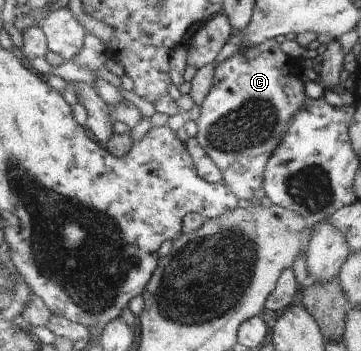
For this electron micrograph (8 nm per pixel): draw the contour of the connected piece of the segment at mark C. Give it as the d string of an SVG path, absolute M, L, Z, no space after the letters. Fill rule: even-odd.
M275 40L254 47L242 46L232 57L215 64L214 85L200 106L200 115L196 120L197 139L224 174L225 185L235 192L241 202L248 205L256 197L258 189L264 187L268 161L288 131L288 125L307 102L305 81L301 77L303 68L301 60L286 55Z

